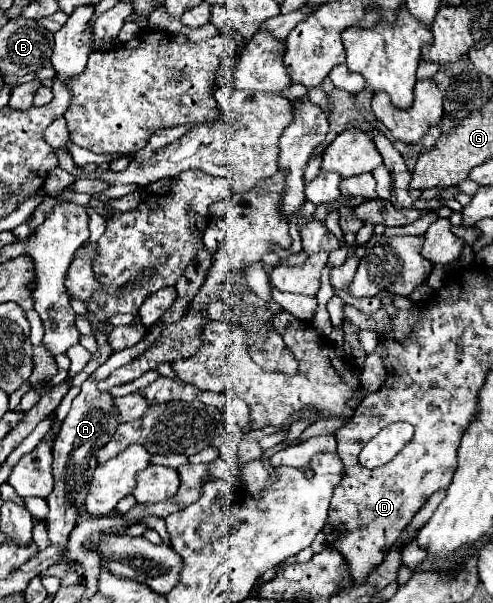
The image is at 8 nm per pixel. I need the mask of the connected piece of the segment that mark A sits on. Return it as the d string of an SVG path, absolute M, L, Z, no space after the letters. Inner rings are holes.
M159 321L145 337L141 343L133 345L131 349L123 349L119 353L113 353L99 369L93 371L93 375L81 385L81 393L73 399L71 411L63 421L63 427L59 431L59 435L55 437L53 443L53 477L55 477L55 489L51 491L51 495L47 497L49 503L49 515L47 515L47 523L49 523L49 539L51 543L67 543L69 533L73 531L73 527L77 525L77 517L85 505L85 497L89 495L89 481L93 479L93 469L97 467L97 461L93 459L93 455L105 445L109 443L109 437L113 437L113 433L117 431L117 409L113 405L113 395L111 393L99 393L97 383L105 377L109 377L115 369L119 369L121 365L137 359L163 331L165 323Z

